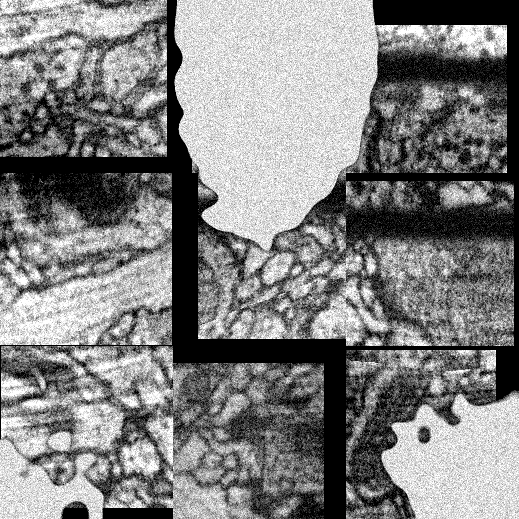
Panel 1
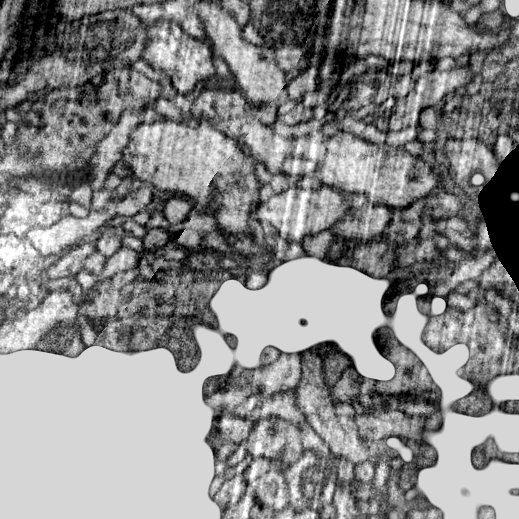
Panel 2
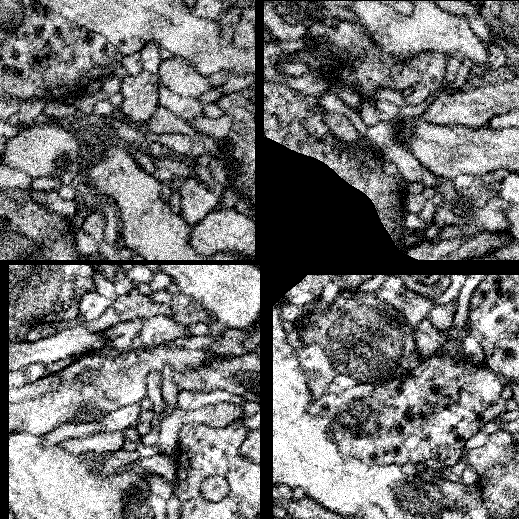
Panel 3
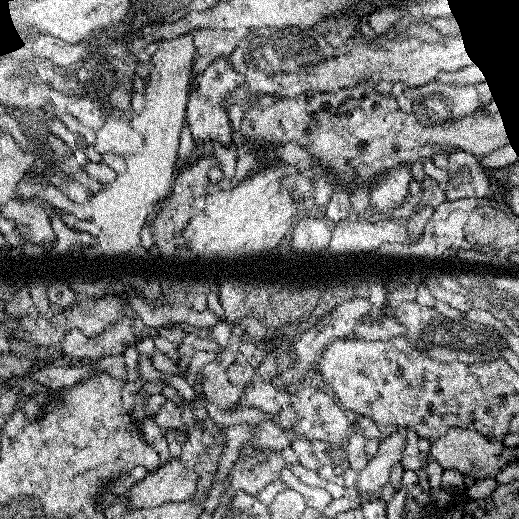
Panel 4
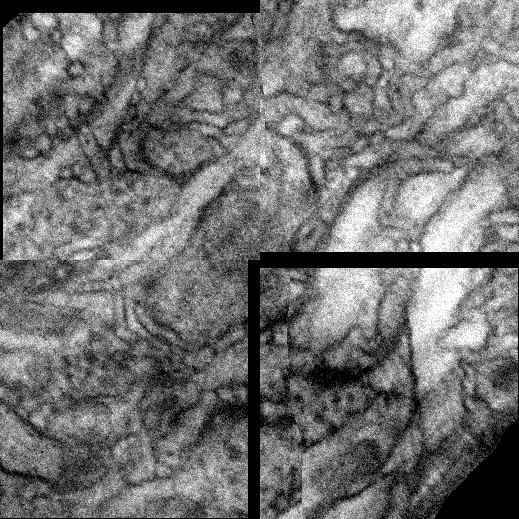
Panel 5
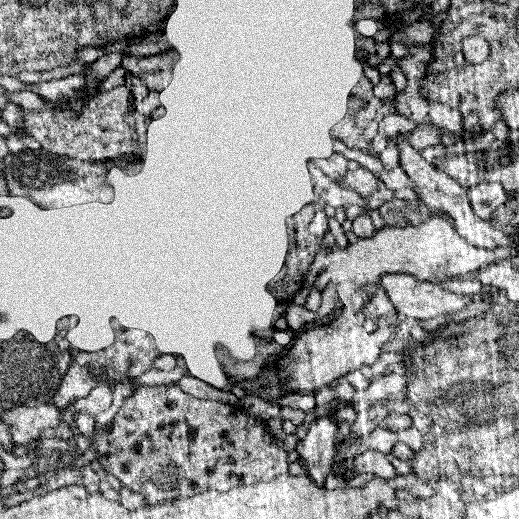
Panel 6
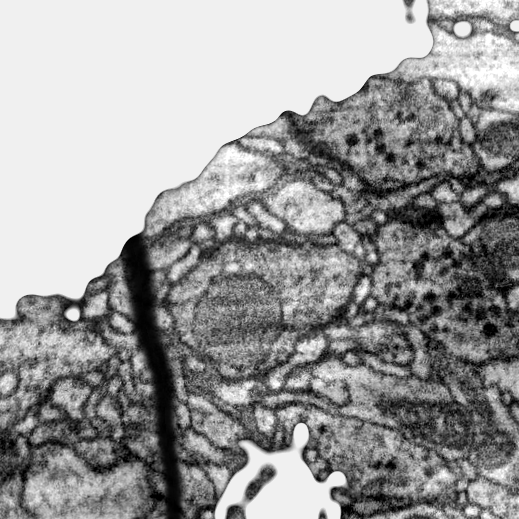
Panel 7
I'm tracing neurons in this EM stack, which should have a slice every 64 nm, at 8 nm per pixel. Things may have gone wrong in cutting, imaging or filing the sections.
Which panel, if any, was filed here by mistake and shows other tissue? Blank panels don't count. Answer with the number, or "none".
none

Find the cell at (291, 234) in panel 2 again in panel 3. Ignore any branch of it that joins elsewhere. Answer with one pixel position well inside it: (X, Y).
(226, 231)

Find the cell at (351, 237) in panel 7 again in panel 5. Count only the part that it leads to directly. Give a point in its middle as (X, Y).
(192, 359)

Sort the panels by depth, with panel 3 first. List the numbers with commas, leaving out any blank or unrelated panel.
3, 6, 7, 1, 5, 4, 2

